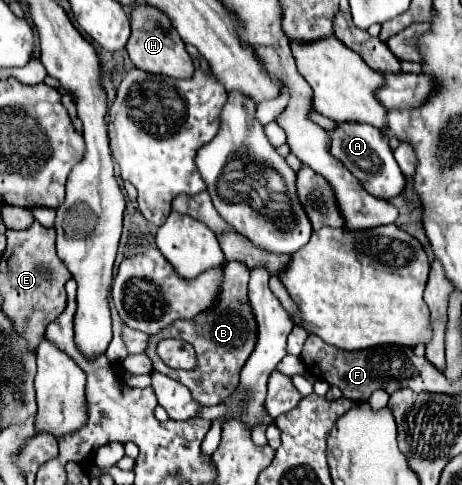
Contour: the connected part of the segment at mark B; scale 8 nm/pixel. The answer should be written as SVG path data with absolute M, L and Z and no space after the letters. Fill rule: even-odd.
M227 262L223 266L223 280L221 290L217 296L217 302L213 302L205 312L197 314L193 320L175 320L167 328L163 328L159 334L149 336L149 344L145 354L151 358L153 368L161 374L167 374L169 378L185 384L191 390L191 396L201 406L215 406L229 396L239 386L239 372L251 352L257 344L257 320L253 314L253 308L249 304L247 296L247 282L249 282L249 268L241 262ZM163 338L181 338L189 342L195 348L199 366L195 368L195 374L189 374L185 370L171 370L167 364L161 362L155 348L157 342Z

